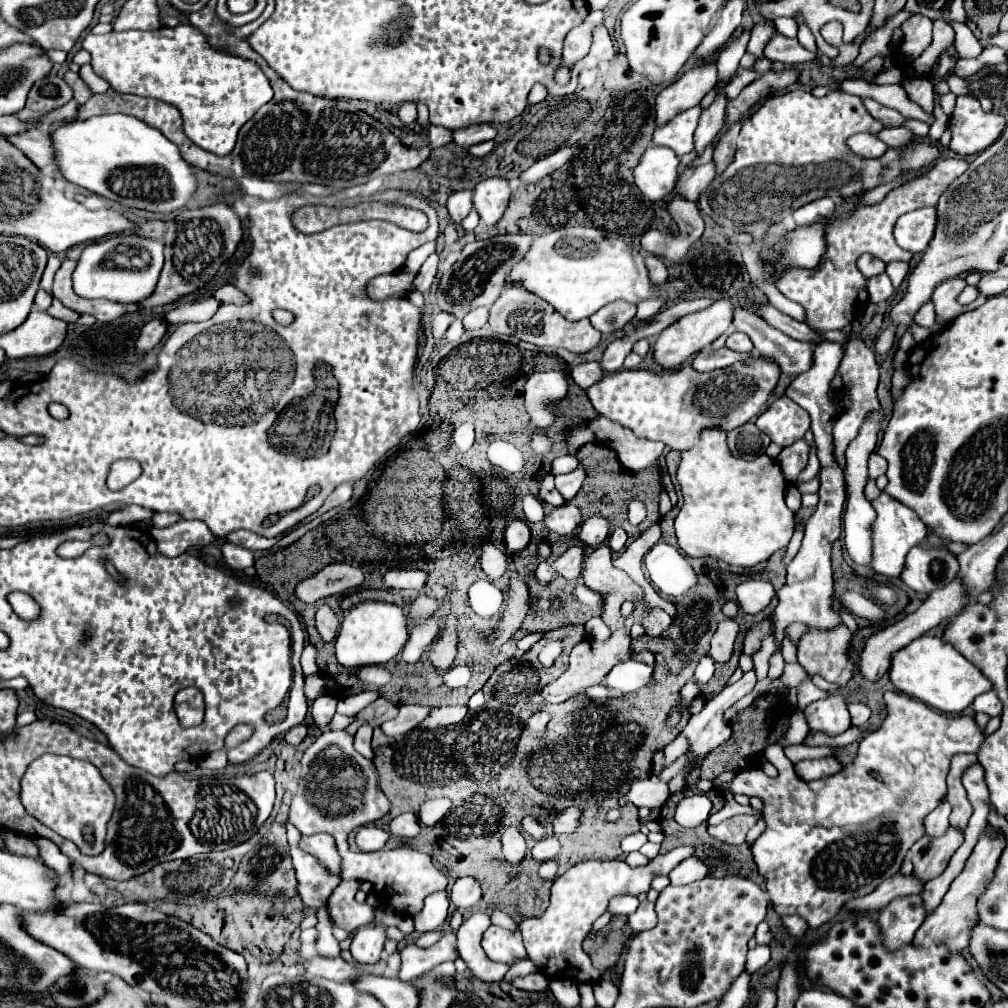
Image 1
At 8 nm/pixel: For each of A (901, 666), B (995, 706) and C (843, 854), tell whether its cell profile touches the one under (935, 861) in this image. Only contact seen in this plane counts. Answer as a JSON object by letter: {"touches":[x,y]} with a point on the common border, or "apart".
{"A":"apart","B":"apart","C":{"touches":[913,845]}}

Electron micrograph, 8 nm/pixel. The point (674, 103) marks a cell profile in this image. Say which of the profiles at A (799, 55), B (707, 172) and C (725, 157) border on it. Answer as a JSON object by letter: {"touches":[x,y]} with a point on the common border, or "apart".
{"A":"apart","B":"apart","C":"apart"}

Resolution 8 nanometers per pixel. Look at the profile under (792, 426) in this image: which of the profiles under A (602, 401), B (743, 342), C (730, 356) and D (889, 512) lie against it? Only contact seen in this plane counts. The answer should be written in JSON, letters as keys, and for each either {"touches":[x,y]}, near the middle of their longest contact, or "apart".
{"A":{"touches":[762,410]},"B":"apart","C":"apart","D":"apart"}

